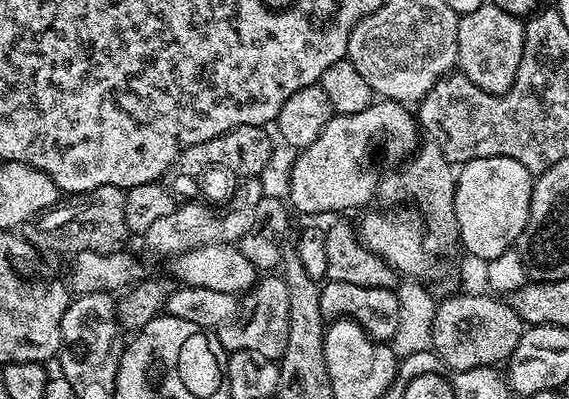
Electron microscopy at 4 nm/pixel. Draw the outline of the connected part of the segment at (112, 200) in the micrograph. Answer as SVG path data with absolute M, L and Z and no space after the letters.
M103 186L75 195L66 202L45 210L31 223L32 231L28 238L36 245L38 253L71 260L82 252L114 254L125 249L124 241L130 238L126 228L125 190L117 186Z

